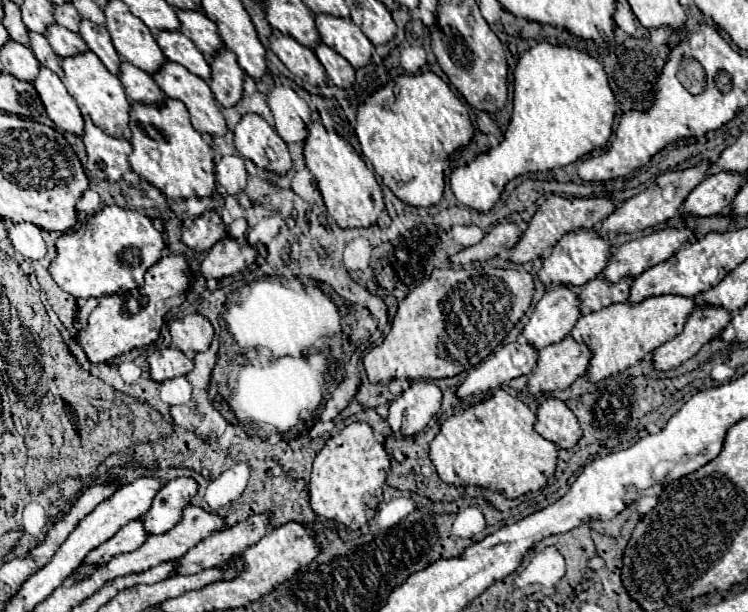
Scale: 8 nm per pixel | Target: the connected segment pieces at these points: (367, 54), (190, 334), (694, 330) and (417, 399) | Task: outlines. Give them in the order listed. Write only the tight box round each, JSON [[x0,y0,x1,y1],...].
[[316,14,374,68],[170,314,212,354],[652,306,732,370],[388,382,442,436]]

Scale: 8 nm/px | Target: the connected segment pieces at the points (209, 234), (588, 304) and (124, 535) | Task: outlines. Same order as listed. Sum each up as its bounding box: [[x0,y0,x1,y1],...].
[[182,210,226,252],[578,278,632,314],[82,520,148,564]]

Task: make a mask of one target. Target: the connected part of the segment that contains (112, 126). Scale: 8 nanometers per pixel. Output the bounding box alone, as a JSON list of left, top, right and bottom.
[62,52,132,140]

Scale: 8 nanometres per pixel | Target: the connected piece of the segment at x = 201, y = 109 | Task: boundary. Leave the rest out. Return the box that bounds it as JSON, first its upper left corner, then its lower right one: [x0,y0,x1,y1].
[154,62,226,136]

